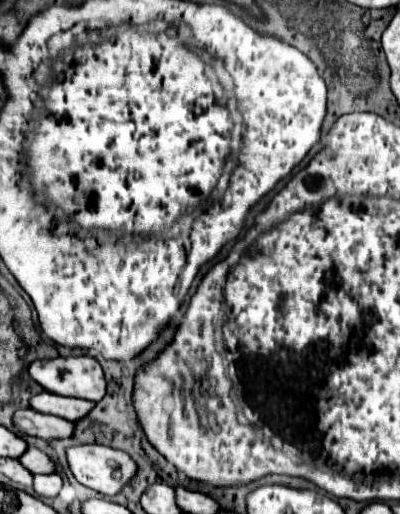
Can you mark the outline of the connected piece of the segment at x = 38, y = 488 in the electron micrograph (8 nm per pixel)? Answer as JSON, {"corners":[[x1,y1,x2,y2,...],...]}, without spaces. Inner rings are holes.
{"corners":[[56,473,34,475,34,493,40,497,54,497,62,487,62,479]]}

